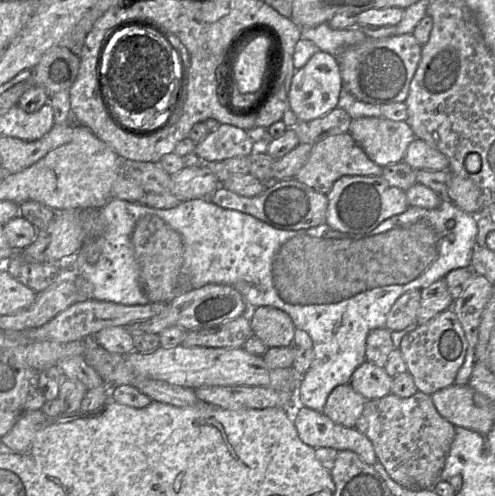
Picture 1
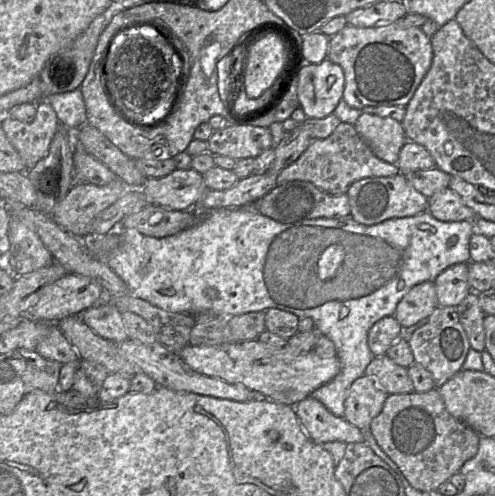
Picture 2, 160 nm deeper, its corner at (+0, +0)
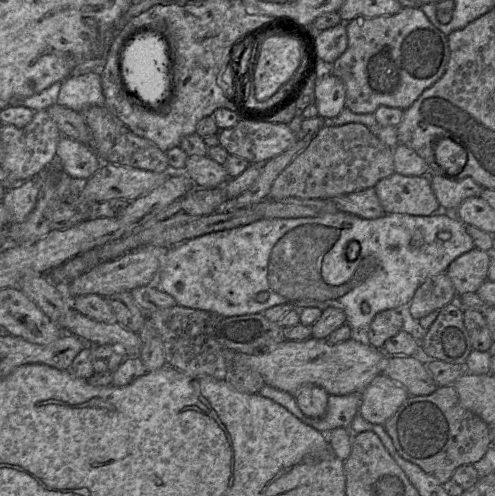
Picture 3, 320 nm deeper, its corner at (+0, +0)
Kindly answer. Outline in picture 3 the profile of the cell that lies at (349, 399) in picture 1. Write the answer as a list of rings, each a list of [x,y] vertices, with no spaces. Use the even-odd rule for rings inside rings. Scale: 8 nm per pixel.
[[[380,374],[361,392],[359,414],[369,423],[383,425],[409,397],[407,390]]]

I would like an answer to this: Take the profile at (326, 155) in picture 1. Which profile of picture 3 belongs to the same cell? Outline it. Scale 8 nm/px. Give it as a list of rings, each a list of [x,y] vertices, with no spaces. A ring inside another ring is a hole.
[[[327,123],[313,136],[309,145],[277,176],[268,197],[283,199],[287,197],[330,199],[374,187],[381,179],[393,174],[393,149],[384,144],[375,129],[361,123],[332,125]]]

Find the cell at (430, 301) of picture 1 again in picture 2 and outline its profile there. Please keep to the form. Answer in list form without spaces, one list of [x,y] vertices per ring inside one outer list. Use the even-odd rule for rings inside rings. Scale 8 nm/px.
[[[468,263],[452,265],[434,280],[437,305],[457,307],[471,292],[468,283]]]

